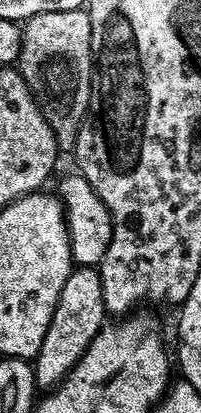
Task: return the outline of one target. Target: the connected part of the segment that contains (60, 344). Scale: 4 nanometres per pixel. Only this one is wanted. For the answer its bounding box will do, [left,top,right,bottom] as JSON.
[32,265,107,390]

